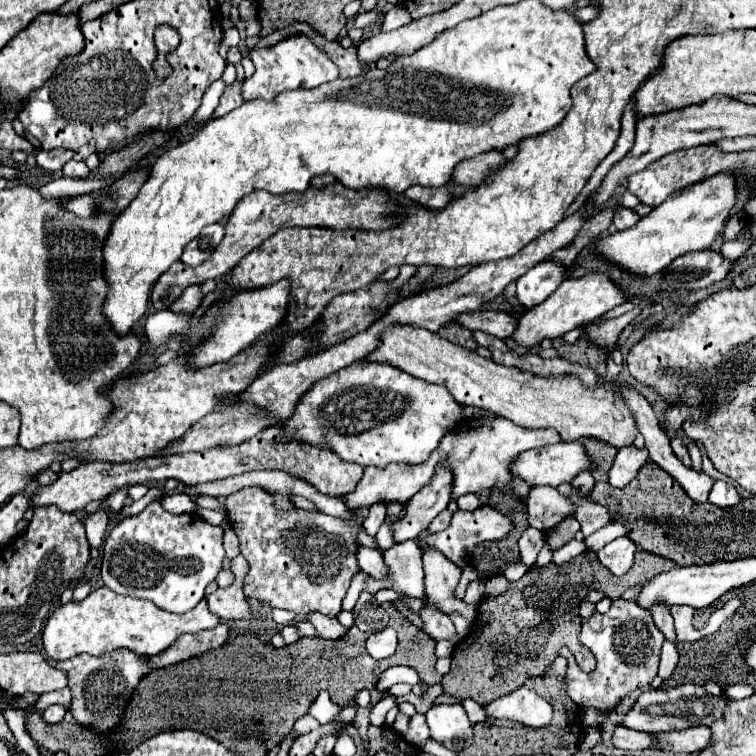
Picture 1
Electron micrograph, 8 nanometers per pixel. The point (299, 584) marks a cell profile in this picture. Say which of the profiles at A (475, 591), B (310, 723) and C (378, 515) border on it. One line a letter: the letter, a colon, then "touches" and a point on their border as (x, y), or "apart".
A: apart
B: apart
C: touches (363, 523)

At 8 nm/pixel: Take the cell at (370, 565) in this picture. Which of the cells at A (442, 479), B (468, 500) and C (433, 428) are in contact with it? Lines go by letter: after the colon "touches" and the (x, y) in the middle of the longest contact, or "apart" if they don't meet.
A: apart
B: apart
C: apart

